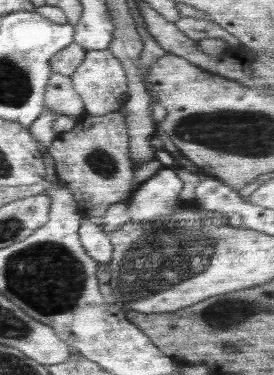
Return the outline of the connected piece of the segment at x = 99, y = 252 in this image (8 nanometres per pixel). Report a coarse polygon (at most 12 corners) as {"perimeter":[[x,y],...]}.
{"perimeter":[[84,218],[80,243],[97,263],[110,265],[111,232]]}

